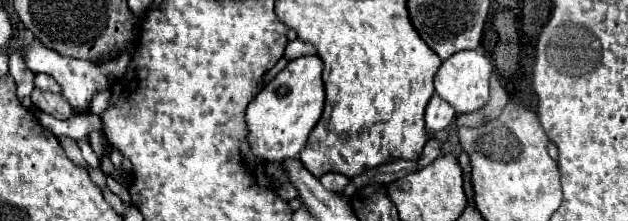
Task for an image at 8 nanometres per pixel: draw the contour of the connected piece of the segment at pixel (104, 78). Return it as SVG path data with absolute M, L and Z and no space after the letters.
M31 43L27 47L23 47L21 51L23 55L23 61L25 65L37 75L37 73L45 73L45 75L51 75L63 89L63 97L71 103L71 107L75 111L89 111L89 105L91 105L91 99L97 91L101 89L107 89L111 85L111 81L119 75L125 73L127 65L129 65L129 53L123 51L119 57L115 57L113 61L107 61L107 63L91 63L91 61L81 61L81 59L73 59L73 57L63 57L59 53L53 53L51 49L47 49L45 45L41 43Z

